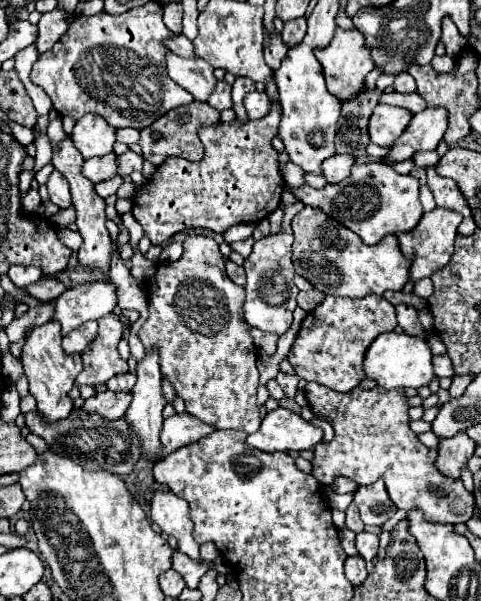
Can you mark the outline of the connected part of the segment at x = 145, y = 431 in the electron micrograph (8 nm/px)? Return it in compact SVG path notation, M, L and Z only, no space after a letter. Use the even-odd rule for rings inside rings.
M151 349L145 353L145 357L137 363L137 383L133 387L133 401L125 413L125 419L131 423L131 429L141 435L143 441L143 451L151 457L153 463L159 461L159 453L161 453L161 443L159 443L159 433L161 433L161 425L163 425L163 417L161 411L167 405L167 399L161 391L161 371L159 371L159 351Z

